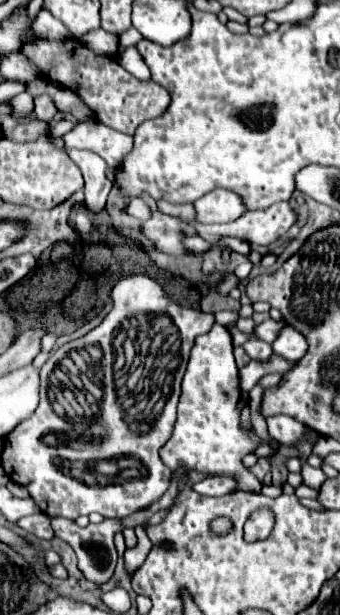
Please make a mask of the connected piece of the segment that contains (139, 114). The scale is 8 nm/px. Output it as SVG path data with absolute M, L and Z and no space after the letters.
M34 38L20 48L20 54L30 60L42 76L60 86L72 90L96 116L96 120L108 128L124 134L134 134L140 122L160 116L170 106L170 94L152 80L138 80L124 70L114 58L92 54L80 40L46 40Z

